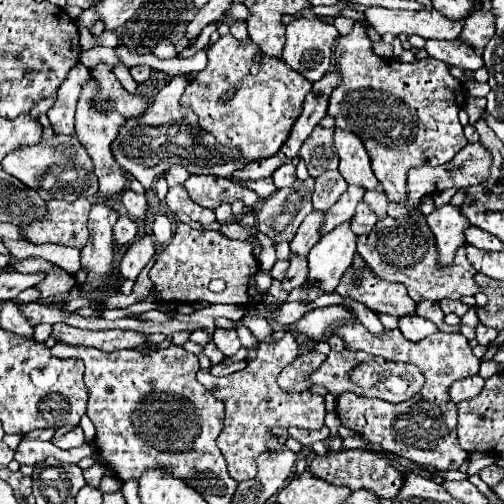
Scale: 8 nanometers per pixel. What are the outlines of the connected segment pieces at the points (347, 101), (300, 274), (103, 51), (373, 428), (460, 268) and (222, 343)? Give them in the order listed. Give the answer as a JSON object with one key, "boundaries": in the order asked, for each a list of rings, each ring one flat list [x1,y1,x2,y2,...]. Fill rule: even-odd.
{"boundaries":[[[360,23,354,25,352,33,338,37,334,55,336,55,336,67,342,75,342,83,332,93,328,115,336,119,336,127,356,131,356,135,364,139,374,175,382,183,388,199,392,203,400,203,406,199,406,175,412,167,420,167,420,165,438,167,442,163,452,161,454,155,468,145,468,139,464,137,462,125,458,121,458,113,464,105,466,91,462,83,450,75,450,67,436,59,428,57,414,63,402,63,398,59,376,57,372,53,372,41,368,39]],[[296,253,290,255,290,269,288,269,288,279,282,283,284,285,284,291,292,291,294,287,298,287,300,283,306,281,308,277,308,259,306,257,300,257]],[[94,47,94,49,90,49,90,51,82,51,82,53,80,53,80,61,82,61,84,65,88,65,90,69,96,67,98,63,108,63,110,67,122,63,122,61,118,59,116,51,114,51,114,49,106,49,106,47]],[[348,321,336,327,334,335,344,341,344,347,348,351,366,351,382,355,384,359,400,359,416,365,422,373,426,373,424,387,412,399,400,405,360,397,354,393,342,393,336,399,336,413,342,425,364,435,368,441,382,445,386,451,406,457,414,463,432,465,440,471,458,469,468,459,468,451,464,451,458,443,456,405,450,401,448,389,454,381,476,375,480,367,480,361,474,357,466,337,460,333,438,331,434,335,424,337,420,343,412,343,398,329,386,329,382,335,372,335,360,321]],[[380,219,374,229,366,235,358,237,358,255,366,261,366,265,386,281,404,283,408,289,408,295,420,303,424,299,428,301,440,301,440,299,462,299,466,295,480,293,478,283,474,281,476,269,466,259,466,245,458,247,456,257,450,265,440,267,438,265,438,251,436,251,436,239,424,219]],[[216,329,214,331,214,345,226,355,232,357,236,355,236,351,242,347,238,333,236,331,226,331,226,329]]]}

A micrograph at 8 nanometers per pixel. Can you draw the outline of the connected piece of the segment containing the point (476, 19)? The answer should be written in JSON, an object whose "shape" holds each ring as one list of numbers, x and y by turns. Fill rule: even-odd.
{"shape":[[474,11,472,15,466,17,464,25,464,35,460,35,458,41,468,43,472,47,484,47,496,31,496,17,492,11]]}

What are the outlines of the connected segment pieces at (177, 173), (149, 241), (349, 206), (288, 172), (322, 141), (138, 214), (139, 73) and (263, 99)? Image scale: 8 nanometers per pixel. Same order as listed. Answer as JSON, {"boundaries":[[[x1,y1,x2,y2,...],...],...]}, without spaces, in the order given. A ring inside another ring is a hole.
{"boundaries":[[[172,165,172,167,164,173,164,177,166,177,168,185,178,185,178,183,184,183,184,181,190,177,190,173,188,173,182,165]],[[144,235,144,237,138,237,136,241,132,241,122,255,120,275,124,279,134,281,140,275,140,271,144,269,144,265,152,259,156,249,158,247,156,247,156,241,152,239,152,235]],[[348,187,348,191,326,211,326,219,324,219,324,227,322,227,322,235,326,231,332,231,334,227,338,227,344,221,350,221,356,205,362,201,366,189,364,187]],[[292,163,284,165,284,167,278,167,276,173,272,173,272,179,274,179,274,185,278,189,282,187,292,187,292,183,296,181,296,167]],[[318,125,312,135,304,141,300,157,306,161,308,173,312,177,318,177,328,169,338,169,338,155,332,141,332,129,324,129]],[[126,189,124,195,122,195,122,203,124,203,126,213,132,219,142,219,144,217,144,213,146,213,146,195,144,193,138,195,138,193]],[[136,65,136,67,132,67,132,69,130,69,130,73,132,73,134,81,136,81,138,85,142,85,142,83,146,83,146,81,148,81,148,77,150,77,152,69,150,69,148,65]],[[228,33,210,45,208,65,200,73,196,73,194,81,186,87,186,91,182,95,182,103,188,105,198,115,200,127,204,127,204,131,216,135,216,139,220,139,222,145,240,147,244,151,246,159,256,161,256,159,276,155,280,151,280,147,286,143,294,121,302,113,302,103,304,103,306,95,310,93,310,87,312,87,312,83,306,77,302,77,300,73,290,69,282,59,264,55,262,49,252,39,238,41,232,33],[256,55,262,57,262,65,260,65,260,71,256,75,252,75,250,65]]]}

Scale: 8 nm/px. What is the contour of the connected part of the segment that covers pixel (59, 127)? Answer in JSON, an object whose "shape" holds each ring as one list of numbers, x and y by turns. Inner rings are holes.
{"shape":[[76,63,64,83,58,89,58,101,54,107,48,111,48,119,52,123,52,129,56,135,72,135,74,133,74,123,72,123,72,111,76,109,76,95,80,95,80,83,88,79,88,67,82,63]]}

